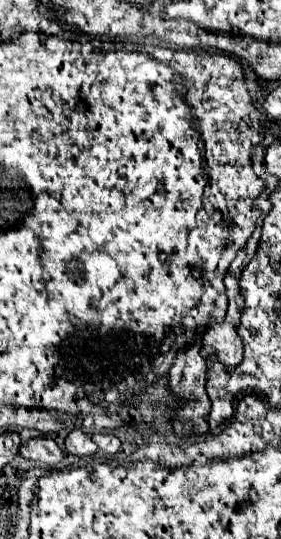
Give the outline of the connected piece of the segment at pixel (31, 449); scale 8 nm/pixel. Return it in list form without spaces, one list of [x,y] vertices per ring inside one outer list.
[[[49,437],[29,439],[25,445],[21,445],[19,455],[21,455],[23,459],[47,463],[47,465],[57,465],[57,463],[63,459],[63,451],[61,451],[59,445],[57,445],[53,439],[49,439]]]

